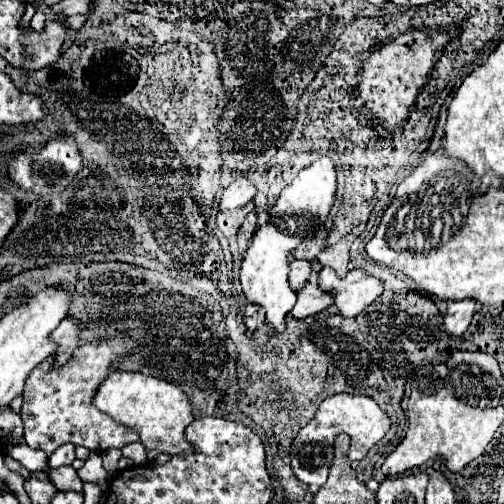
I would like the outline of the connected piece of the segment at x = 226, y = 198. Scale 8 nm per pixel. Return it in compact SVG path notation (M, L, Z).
M239 177L239 179L235 179L235 181L225 189L225 193L223 193L223 197L221 197L219 209L225 211L225 209L243 207L243 205L249 203L255 195L257 195L257 187L253 185L253 181L247 179L247 177Z

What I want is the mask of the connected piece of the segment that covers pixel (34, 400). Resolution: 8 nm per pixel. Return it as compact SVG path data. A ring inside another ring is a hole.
M117 333L111 339L99 339L97 343L81 345L63 367L51 367L53 357L47 357L43 363L39 363L31 371L31 377L27 377L23 391L21 419L25 423L23 439L27 445L51 455L65 443L83 445L89 451L103 453L107 449L121 449L127 443L139 441L135 429L111 421L111 417L93 405L93 395L99 385L107 379L109 373L115 371L115 365L121 363L125 355L131 355L137 349L139 343L129 333Z

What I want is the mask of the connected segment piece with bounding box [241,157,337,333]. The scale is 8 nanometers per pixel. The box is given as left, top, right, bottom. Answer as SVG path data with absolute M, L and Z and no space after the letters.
M319 157L281 191L277 203L269 209L269 221L263 223L251 239L247 255L241 265L241 287L247 301L265 309L269 325L275 333L285 329L285 315L293 309L297 293L289 285L289 263L295 259L293 251L309 235L313 235L329 219L329 211L337 191L337 169L329 157Z

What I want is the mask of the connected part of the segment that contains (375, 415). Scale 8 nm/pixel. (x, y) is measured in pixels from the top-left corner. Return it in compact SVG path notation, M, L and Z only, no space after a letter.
M349 393L331 395L319 405L315 417L295 437L295 441L291 445L291 467L299 481L317 489L329 477L329 467L331 467L331 459L333 459L333 443L335 443L337 435L347 433L351 437L349 457L351 457L351 461L361 461L361 459L365 459L367 451L385 437L389 427L391 427L391 419L371 397L349 395Z

